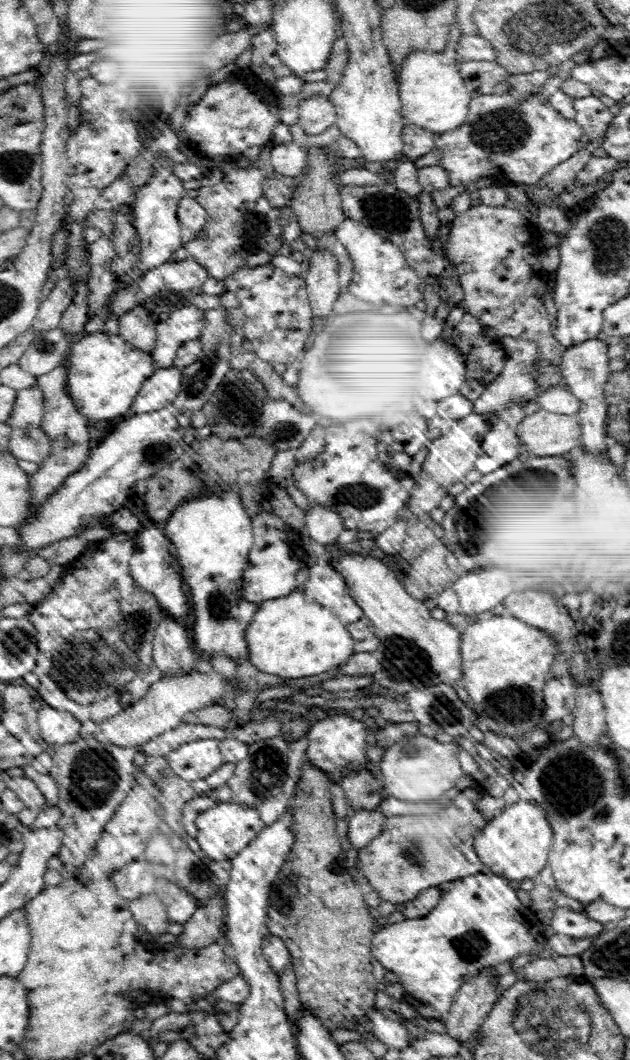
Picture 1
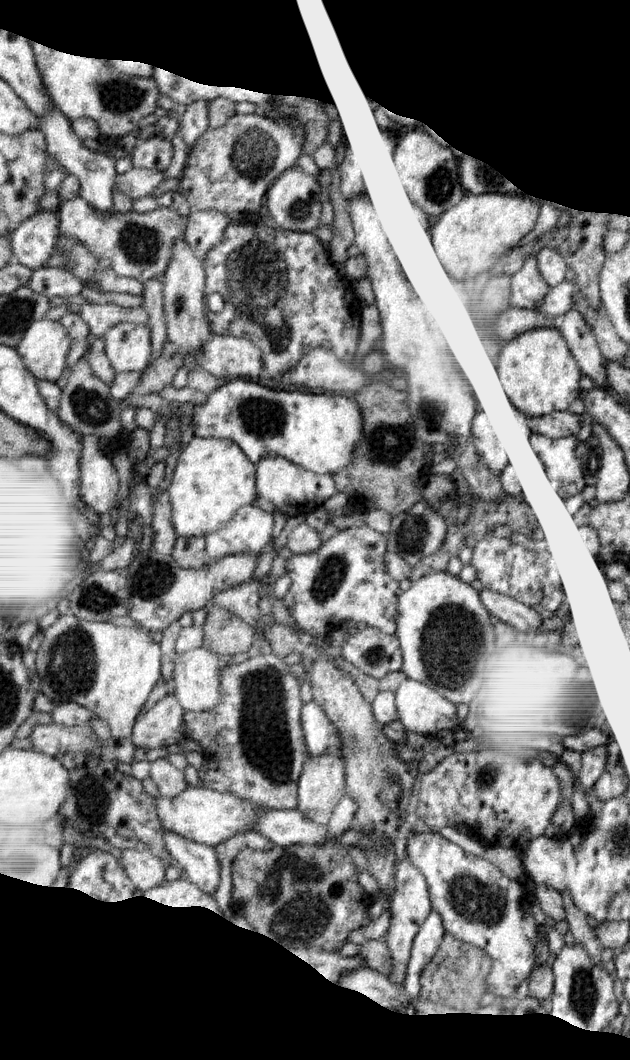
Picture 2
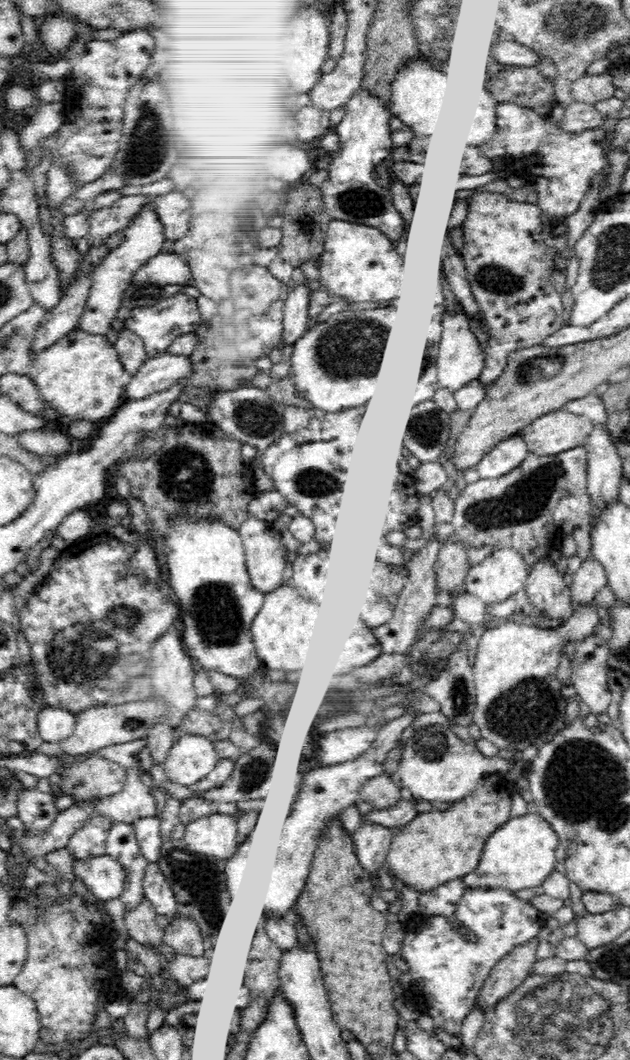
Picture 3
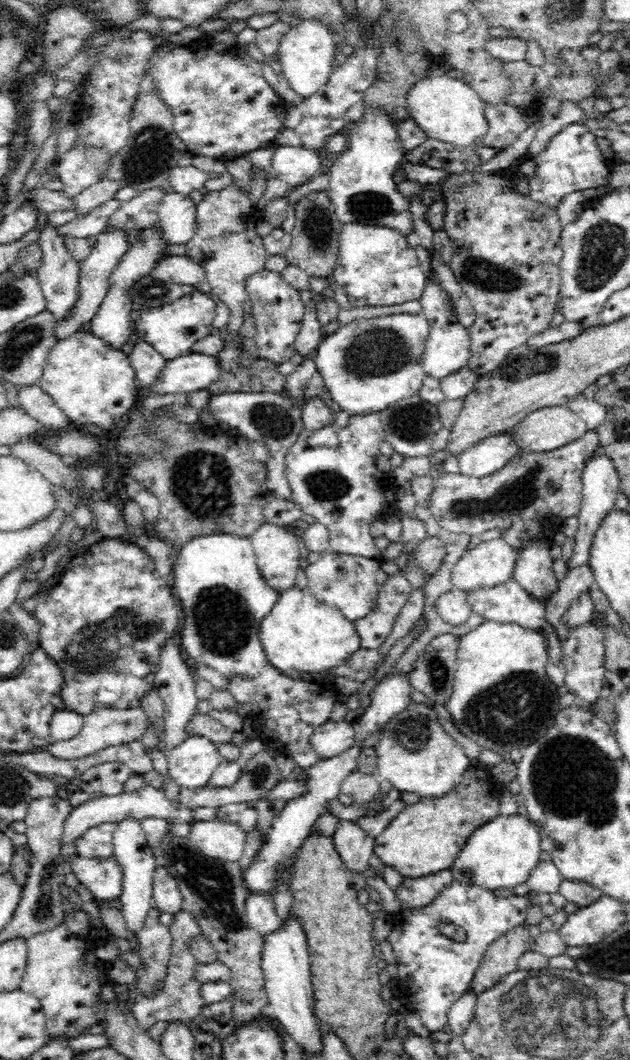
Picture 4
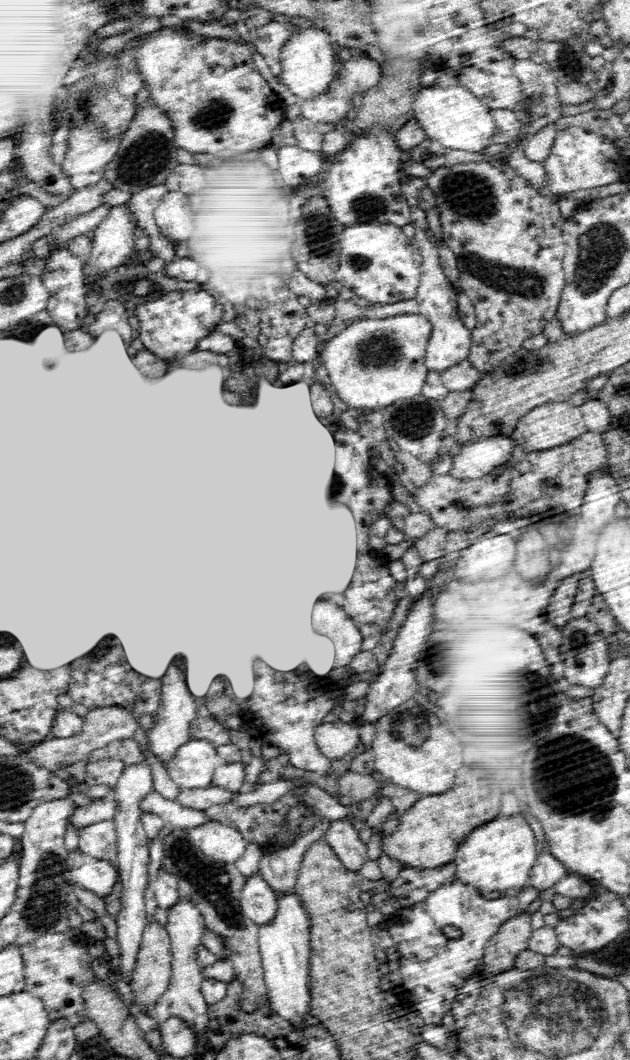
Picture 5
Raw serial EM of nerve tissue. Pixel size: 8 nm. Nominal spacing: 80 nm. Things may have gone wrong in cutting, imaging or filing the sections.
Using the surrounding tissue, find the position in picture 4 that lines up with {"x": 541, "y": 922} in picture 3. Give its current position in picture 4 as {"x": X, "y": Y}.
{"x": 527, "y": 918}

